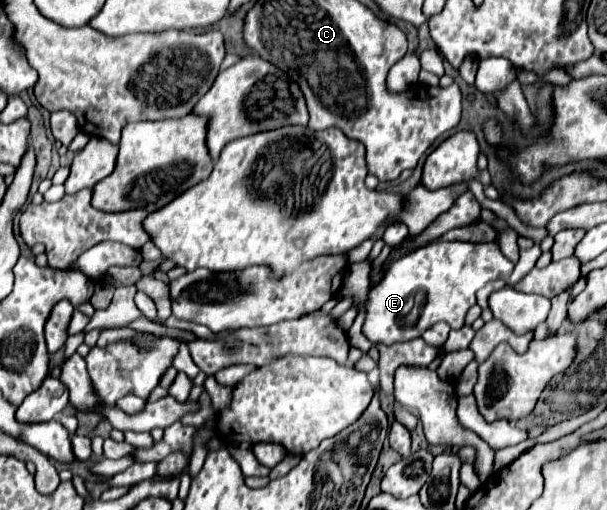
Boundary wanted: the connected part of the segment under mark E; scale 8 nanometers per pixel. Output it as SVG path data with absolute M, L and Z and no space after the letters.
M452 241L452 243L434 243L422 249L416 249L414 253L408 253L406 257L392 263L386 277L378 285L372 287L368 293L368 301L364 305L366 319L362 333L368 337L372 345L392 345L398 341L410 341L414 337L420 337L430 325L438 321L446 321L452 329L464 327L464 317L468 309L476 303L476 291L484 287L486 283L494 279L504 279L512 273L514 263L508 261L502 253L498 243L466 243L466 241Z

